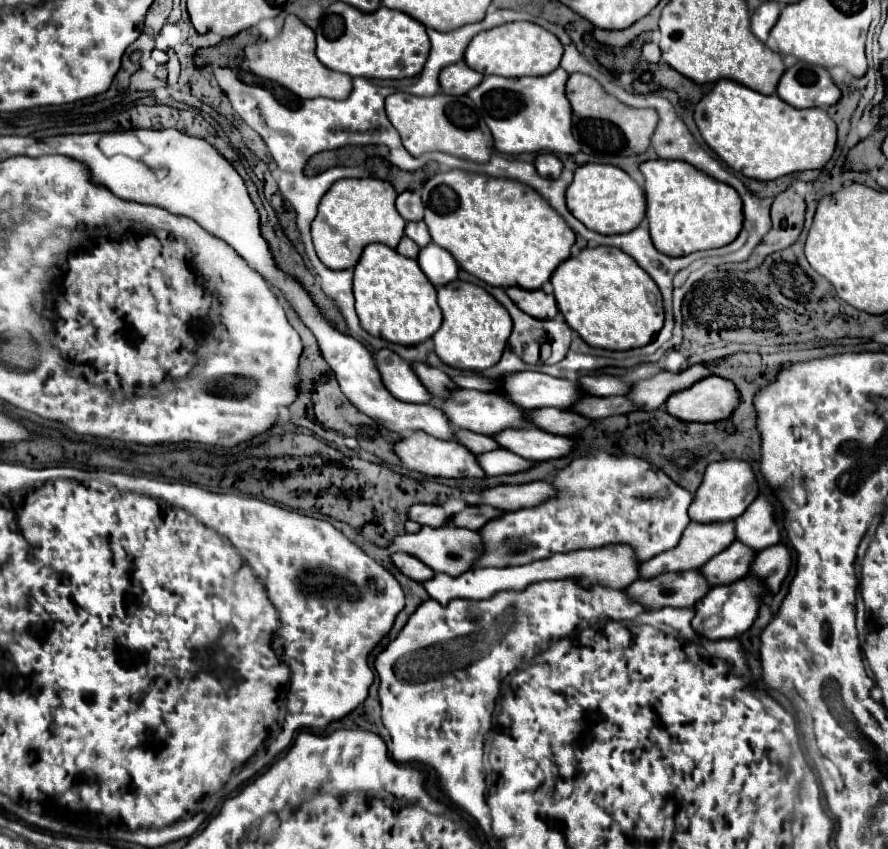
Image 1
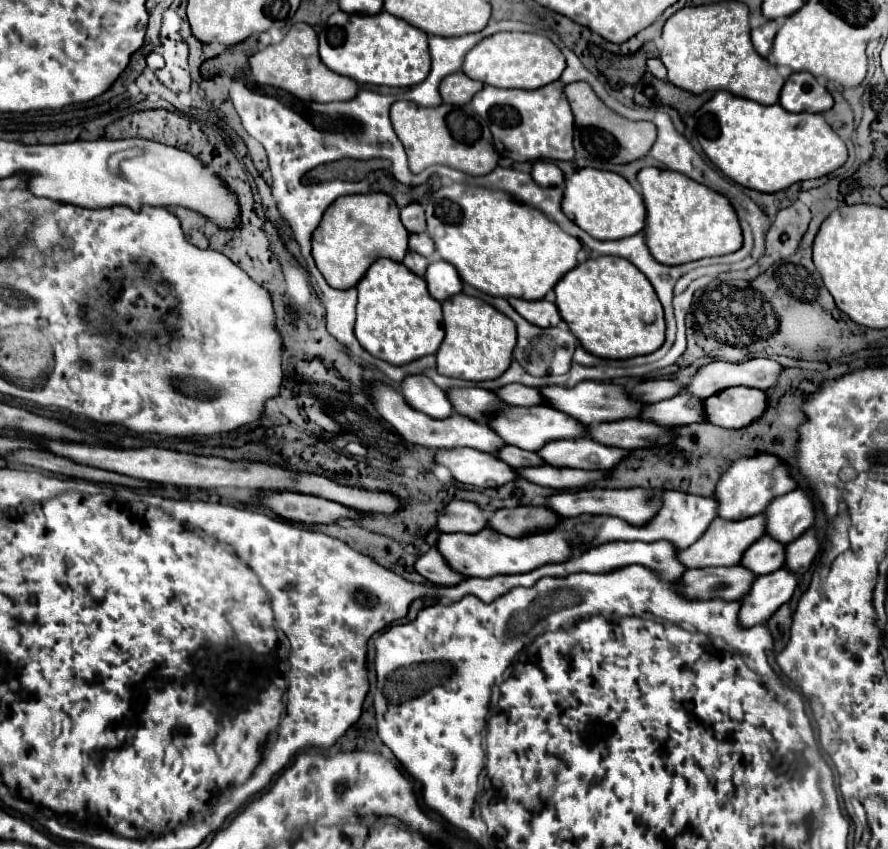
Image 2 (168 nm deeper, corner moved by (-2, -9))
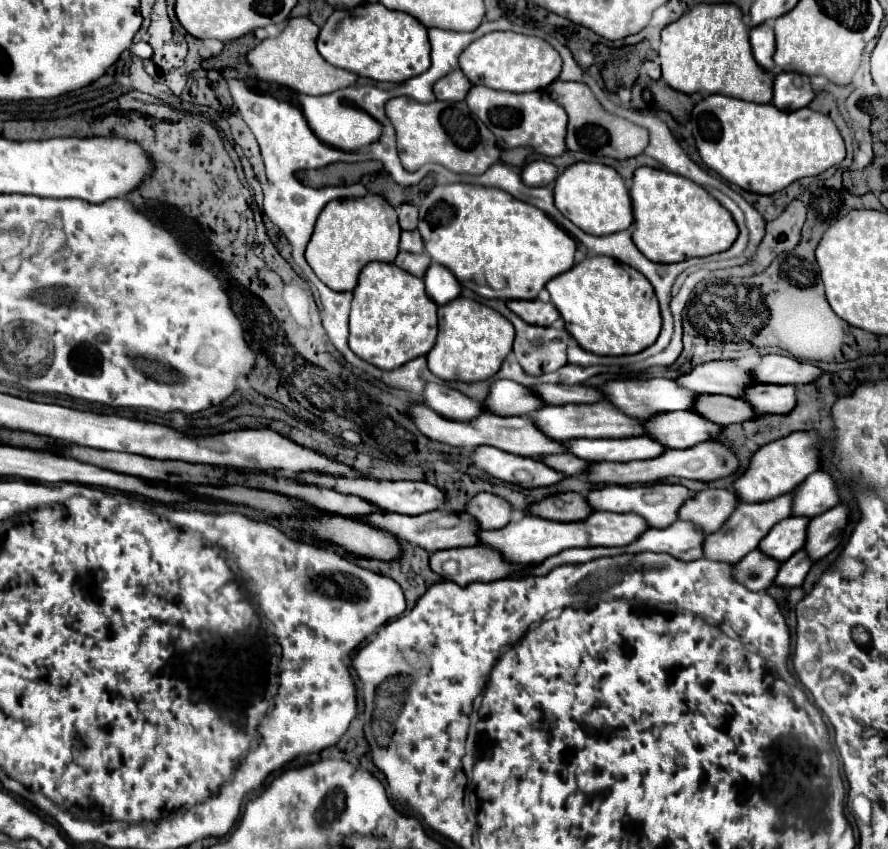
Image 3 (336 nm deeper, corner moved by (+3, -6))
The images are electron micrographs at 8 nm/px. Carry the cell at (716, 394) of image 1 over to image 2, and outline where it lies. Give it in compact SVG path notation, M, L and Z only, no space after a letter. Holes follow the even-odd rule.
M729 387L703 401L705 421L723 429L745 427L761 411L765 411L765 393L751 387Z

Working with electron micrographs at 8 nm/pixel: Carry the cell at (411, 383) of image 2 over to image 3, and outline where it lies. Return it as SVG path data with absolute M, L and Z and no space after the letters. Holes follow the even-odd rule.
M428 384L424 398L430 408L434 408L440 416L446 416L448 420L470 422L478 418L482 412L486 412L482 402L468 398L460 390L450 388L446 384Z

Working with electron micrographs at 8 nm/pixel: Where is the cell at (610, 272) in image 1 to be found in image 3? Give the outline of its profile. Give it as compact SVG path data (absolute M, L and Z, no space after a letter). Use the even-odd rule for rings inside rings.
M592 256L584 258L580 264L570 268L568 272L552 278L546 284L550 292L552 304L560 312L566 322L566 330L570 336L588 352L600 356L624 356L636 354L648 346L652 346L662 328L662 316L658 308L658 298L654 294L652 284L632 266L626 266L610 256Z

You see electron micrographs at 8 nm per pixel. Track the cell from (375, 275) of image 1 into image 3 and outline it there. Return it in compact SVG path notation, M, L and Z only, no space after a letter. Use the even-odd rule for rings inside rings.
M372 262L360 272L352 298L348 338L356 356L376 368L394 370L418 356L426 356L436 342L436 332L436 304L428 298L420 278L386 262Z

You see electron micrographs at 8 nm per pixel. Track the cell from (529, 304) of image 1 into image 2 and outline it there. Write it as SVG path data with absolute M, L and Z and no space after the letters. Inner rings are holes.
M511 297L509 303L517 309L519 315L523 315L529 323L533 323L537 327L557 327L561 323L561 315L559 315L557 307L545 299L525 301L525 299Z

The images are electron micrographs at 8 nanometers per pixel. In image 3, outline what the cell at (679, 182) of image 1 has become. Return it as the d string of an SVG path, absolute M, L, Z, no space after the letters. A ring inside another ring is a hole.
M638 168L630 188L634 232L638 250L652 262L682 262L694 256L710 256L728 250L738 238L738 226L732 214L702 186L678 174L656 168Z

